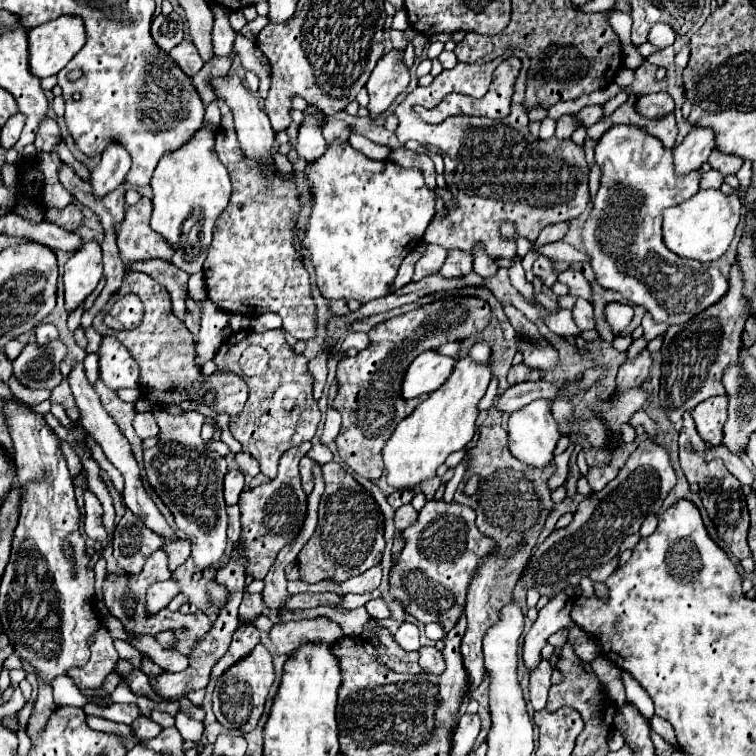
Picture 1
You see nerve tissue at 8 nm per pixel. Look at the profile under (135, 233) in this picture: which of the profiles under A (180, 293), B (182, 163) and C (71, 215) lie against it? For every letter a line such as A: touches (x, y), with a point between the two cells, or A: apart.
A: touches (149, 259)
B: touches (160, 233)
C: apart

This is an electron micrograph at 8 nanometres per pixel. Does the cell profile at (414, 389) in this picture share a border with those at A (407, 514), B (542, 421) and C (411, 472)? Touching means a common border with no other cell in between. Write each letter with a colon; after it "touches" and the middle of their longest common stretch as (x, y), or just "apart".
A: apart
B: apart
C: touches (444, 381)

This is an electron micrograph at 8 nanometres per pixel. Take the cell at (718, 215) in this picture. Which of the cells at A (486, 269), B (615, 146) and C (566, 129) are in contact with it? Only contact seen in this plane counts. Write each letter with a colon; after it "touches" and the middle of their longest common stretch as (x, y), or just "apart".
A: apart
B: touches (663, 236)
C: apart

